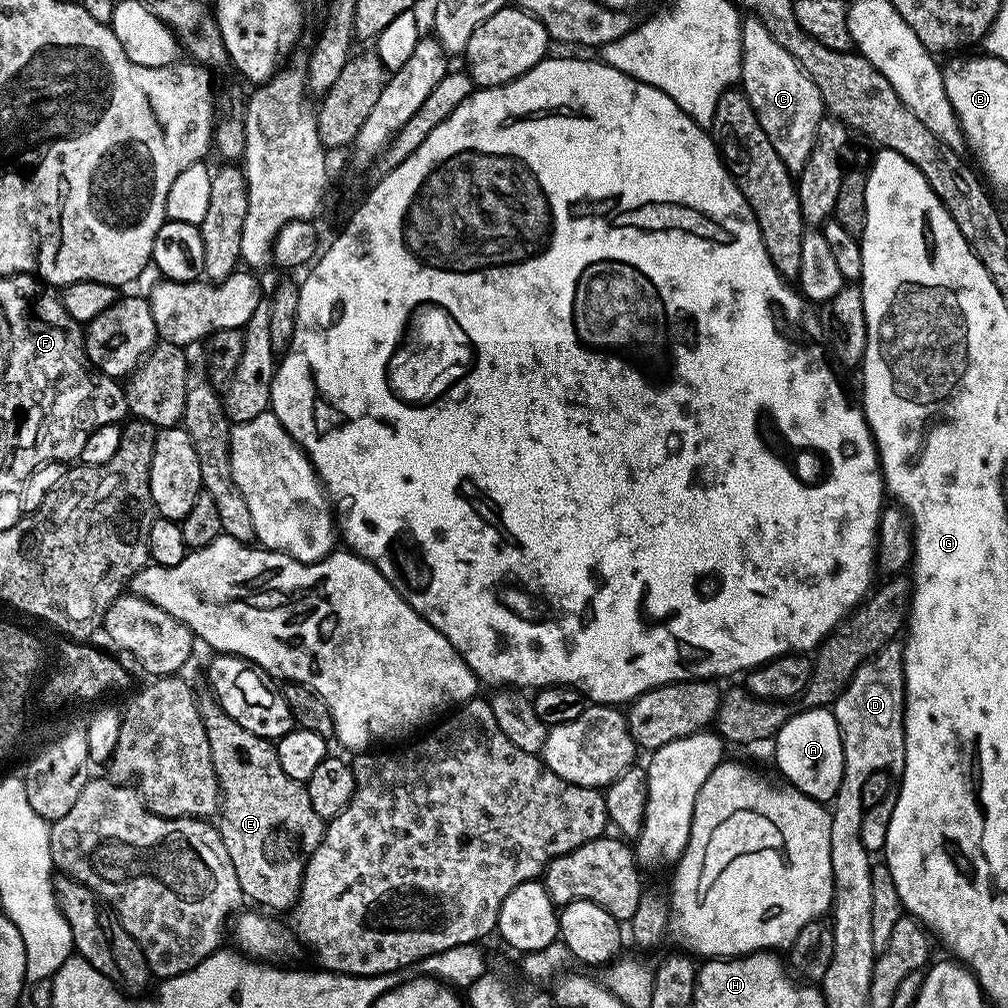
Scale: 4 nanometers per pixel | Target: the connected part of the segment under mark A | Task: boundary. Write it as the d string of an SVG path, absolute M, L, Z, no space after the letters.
M827 707L804 708L800 713L789 715L774 737L776 764L787 783L795 791L821 802L835 801L836 791L844 777L842 738L836 715Z

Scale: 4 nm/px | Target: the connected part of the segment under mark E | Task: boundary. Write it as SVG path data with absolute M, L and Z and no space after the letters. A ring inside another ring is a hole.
M201 691L197 695L197 704L199 706L199 716L203 718L203 726L206 727L207 738L210 741L210 750L212 751L212 757L214 758L214 770L216 776L220 780L220 811L218 813L218 827L220 830L220 837L222 838L222 846L226 846L226 854L230 854L230 862L234 862L234 874L238 874L238 886L242 886L245 897L249 901L253 900L253 905L259 906L264 910L272 910L268 908L284 908L284 910L291 909L295 904L297 896L300 894L300 882L304 878L304 865L303 859L299 860L296 855L299 854L300 848L304 851L304 854L311 854L311 852L317 848L320 844L320 839L324 836L324 830L326 827L326 821L323 820L318 814L314 814L314 806L310 806L310 794L307 787L301 781L290 778L290 774L286 774L286 770L282 770L282 766L278 766L278 754L276 753L276 745L271 740L262 738L258 734L250 734L250 730L246 730L246 726L238 726L238 722L235 722L224 710L221 708L221 704L218 703L215 696L209 691ZM276 832L296 832L297 840L294 837L288 836L280 844L280 853L276 856Z

